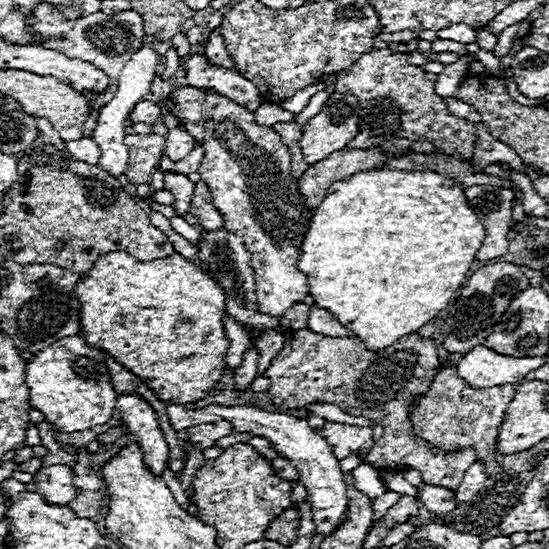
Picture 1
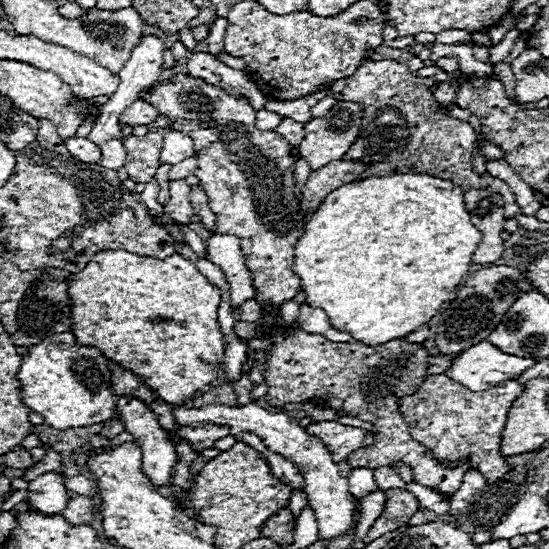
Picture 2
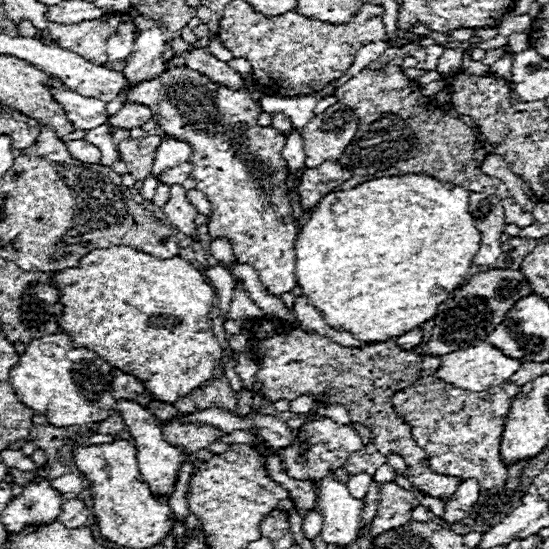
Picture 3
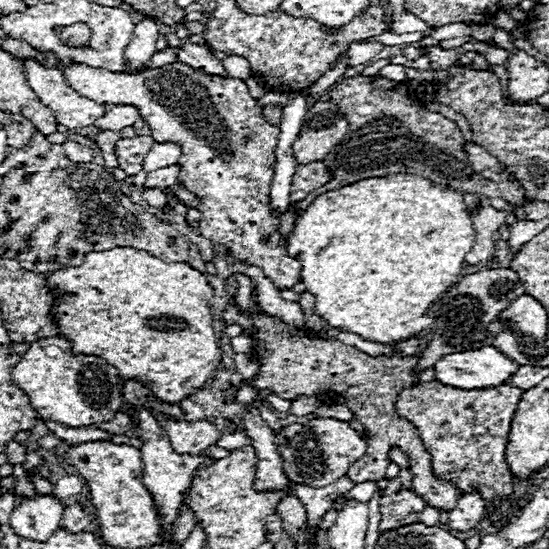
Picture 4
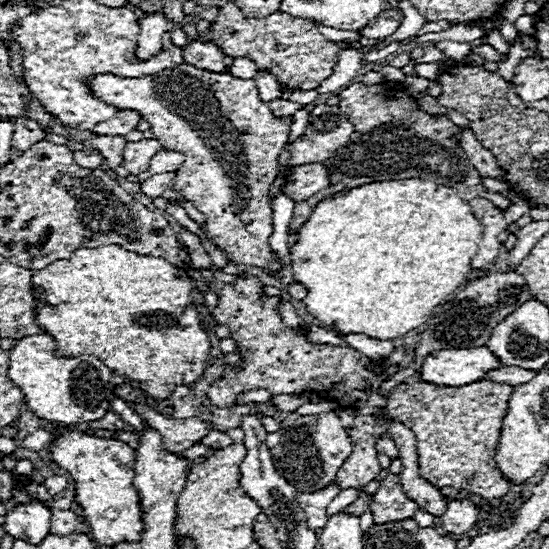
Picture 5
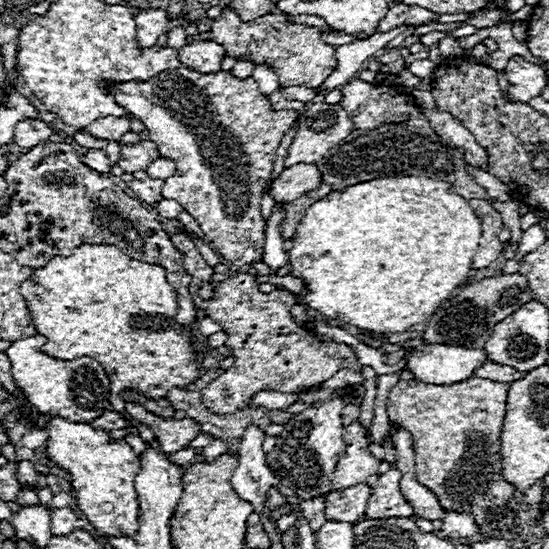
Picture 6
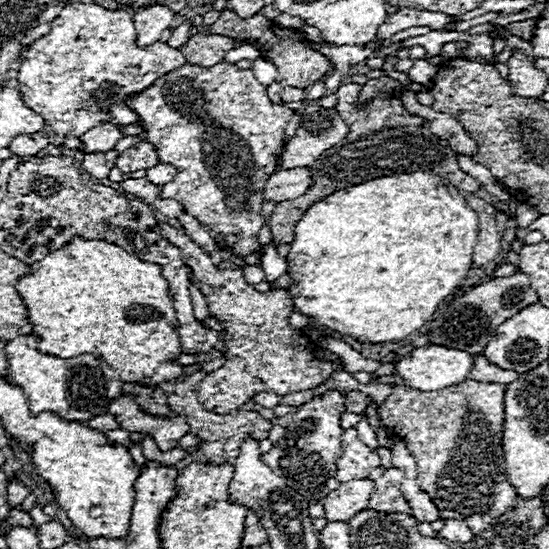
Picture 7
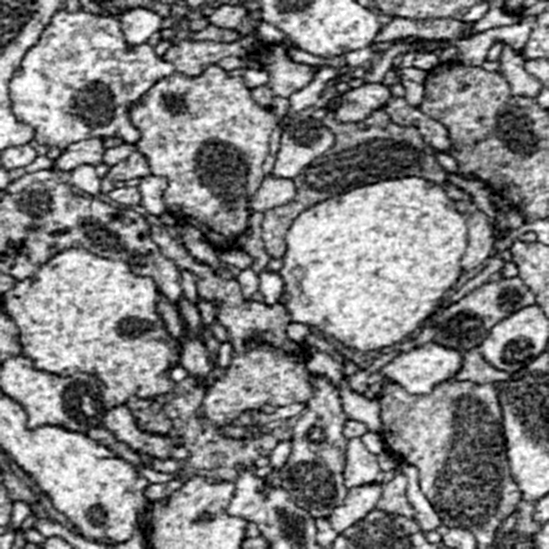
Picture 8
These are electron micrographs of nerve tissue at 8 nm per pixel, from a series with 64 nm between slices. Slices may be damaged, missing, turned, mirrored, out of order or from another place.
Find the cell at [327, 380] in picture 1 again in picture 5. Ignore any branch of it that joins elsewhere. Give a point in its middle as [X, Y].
[275, 358]

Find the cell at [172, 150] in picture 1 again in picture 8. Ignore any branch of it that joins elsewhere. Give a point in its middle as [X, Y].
[152, 188]

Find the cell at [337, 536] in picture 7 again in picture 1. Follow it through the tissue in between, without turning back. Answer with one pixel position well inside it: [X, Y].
[318, 469]

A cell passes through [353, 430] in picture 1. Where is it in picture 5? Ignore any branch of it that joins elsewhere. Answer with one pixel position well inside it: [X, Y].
[310, 453]

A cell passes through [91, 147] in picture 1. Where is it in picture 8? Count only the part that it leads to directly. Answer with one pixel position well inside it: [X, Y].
[85, 178]

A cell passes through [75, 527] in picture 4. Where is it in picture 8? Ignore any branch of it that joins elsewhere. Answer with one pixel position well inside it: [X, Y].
[56, 547]

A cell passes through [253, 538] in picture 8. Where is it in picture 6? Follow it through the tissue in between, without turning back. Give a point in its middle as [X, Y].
[256, 536]

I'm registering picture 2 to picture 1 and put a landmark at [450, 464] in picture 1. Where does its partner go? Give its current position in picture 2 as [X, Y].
[450, 463]

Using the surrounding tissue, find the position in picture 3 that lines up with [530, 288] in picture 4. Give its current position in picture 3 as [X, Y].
[537, 290]

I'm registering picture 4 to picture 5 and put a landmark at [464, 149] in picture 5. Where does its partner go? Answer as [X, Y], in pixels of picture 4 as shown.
[457, 147]

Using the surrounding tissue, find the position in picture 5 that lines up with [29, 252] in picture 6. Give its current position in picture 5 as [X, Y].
[24, 253]

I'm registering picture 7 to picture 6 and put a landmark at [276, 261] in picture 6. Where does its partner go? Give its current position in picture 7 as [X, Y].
[276, 262]

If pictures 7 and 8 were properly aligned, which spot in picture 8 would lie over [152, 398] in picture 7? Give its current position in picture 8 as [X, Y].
[153, 412]

